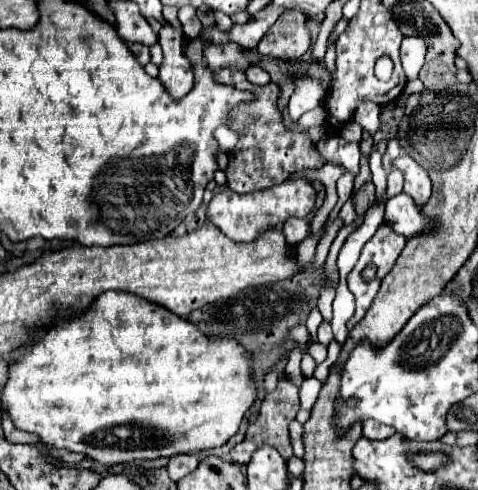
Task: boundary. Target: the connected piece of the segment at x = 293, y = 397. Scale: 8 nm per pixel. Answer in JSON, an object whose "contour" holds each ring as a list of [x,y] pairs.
{"contour":[[[281,379],[277,383],[277,389],[271,391],[263,405],[261,405],[261,413],[259,413],[259,419],[247,429],[247,435],[243,439],[243,443],[235,445],[231,449],[231,459],[239,465],[247,465],[251,461],[251,455],[253,451],[257,451],[261,445],[271,445],[275,447],[283,459],[291,459],[293,457],[293,448],[290,442],[289,431],[287,431],[287,425],[295,419],[299,411],[299,387],[293,385],[289,379]]]}

